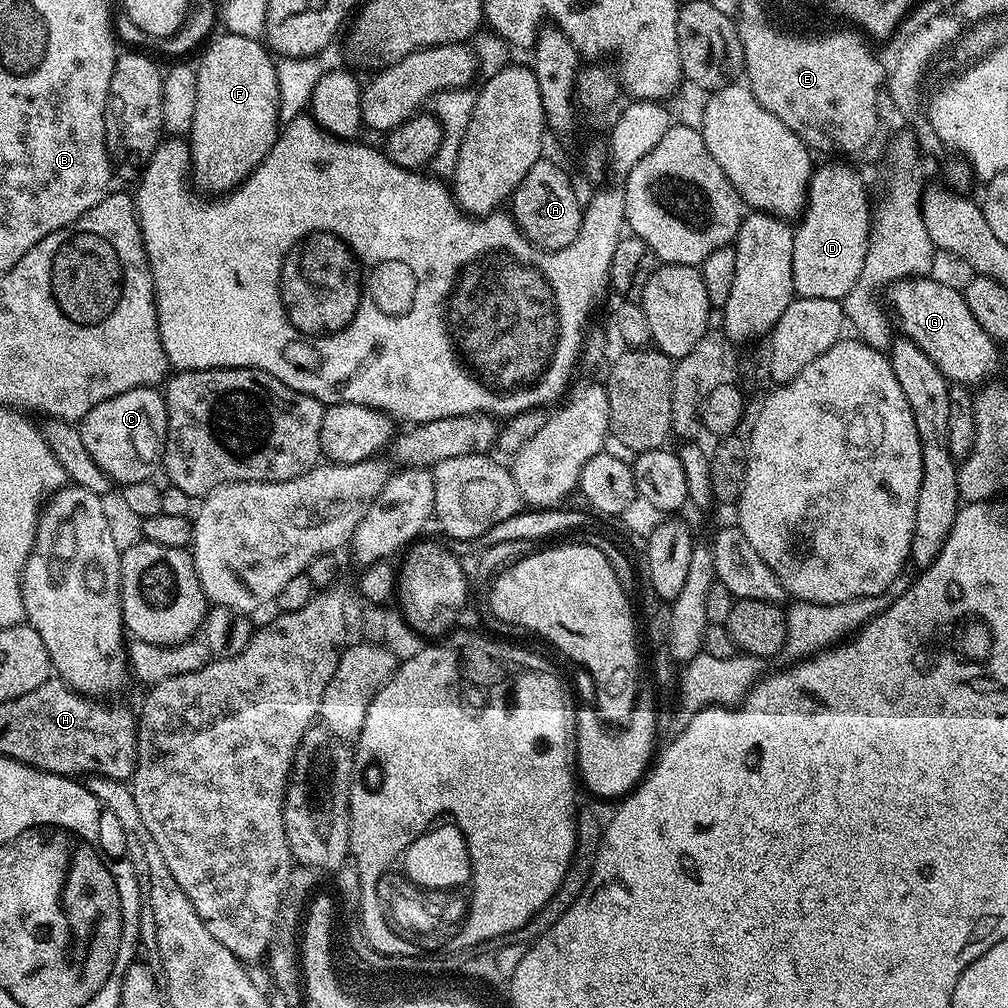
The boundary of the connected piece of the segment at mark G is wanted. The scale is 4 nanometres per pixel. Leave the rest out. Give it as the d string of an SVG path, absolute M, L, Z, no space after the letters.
M932 278L896 280L888 285L886 308L894 317L895 327L899 331L901 328L904 331L901 333L913 340L953 385L979 385L995 377L992 375L1000 364L997 341L992 340L990 334L982 330L978 318L970 314L970 306L966 306L963 291L959 287L951 288L940 280L928 279Z

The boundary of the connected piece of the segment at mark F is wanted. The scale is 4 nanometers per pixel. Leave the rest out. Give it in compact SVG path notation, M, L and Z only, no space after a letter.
M225 31L223 35L220 37L217 35L207 41L206 47L199 53L201 54L200 64L195 65L198 78L198 103L194 106L194 126L190 133L190 180L204 194L227 194L232 189L239 188L242 181L268 157L270 150L276 144L276 137L282 131L280 107L278 106L278 76L273 53L257 38L246 38L242 34L234 34L229 31Z

